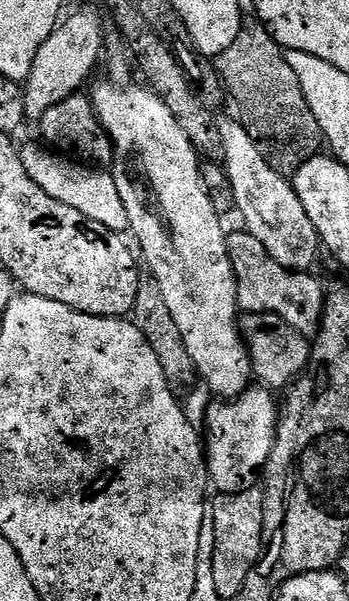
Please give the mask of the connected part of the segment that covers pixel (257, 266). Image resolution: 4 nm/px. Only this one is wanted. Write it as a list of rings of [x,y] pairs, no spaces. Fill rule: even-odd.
[[[240,232],[241,234],[230,233],[229,240],[229,260],[233,265],[233,275],[237,278],[237,304],[245,314],[274,314],[283,320],[287,320],[287,324],[291,324],[298,332],[306,336],[316,335],[321,329],[323,315],[326,311],[325,299],[327,297],[326,287],[321,287],[321,282],[309,272],[298,272],[296,270],[288,270],[283,264],[279,264],[271,256],[271,252],[267,252],[267,248],[259,240],[255,240],[255,236],[248,232]]]

